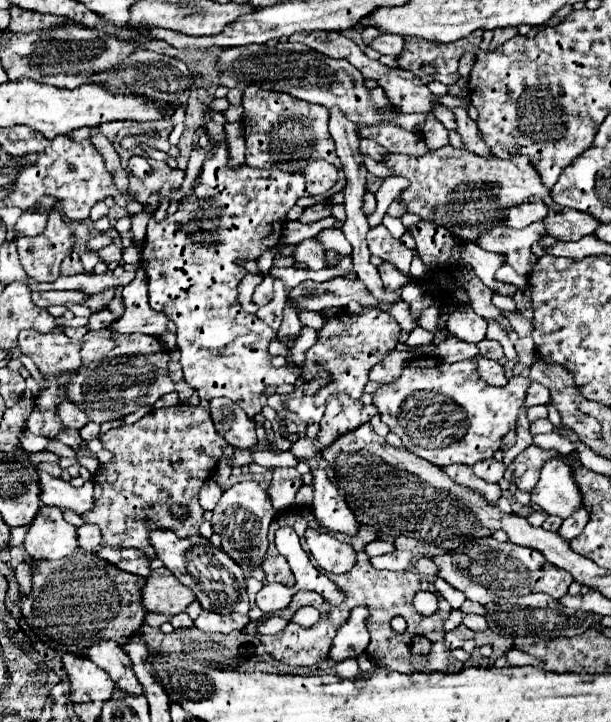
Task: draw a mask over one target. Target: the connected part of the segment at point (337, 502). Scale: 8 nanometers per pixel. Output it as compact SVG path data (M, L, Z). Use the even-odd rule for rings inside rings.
M312 468L312 474L314 474L312 514L316 516L318 524L322 528L328 528L330 532L342 532L346 536L356 536L360 524L356 522L356 516L346 506L346 500L330 484L322 468Z

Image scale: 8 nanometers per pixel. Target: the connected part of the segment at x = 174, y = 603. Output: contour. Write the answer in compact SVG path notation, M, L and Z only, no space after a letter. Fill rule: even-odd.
M168 568L152 570L150 578L146 580L142 588L142 604L150 612L174 616L188 608L190 602L194 602L196 596L190 592L190 588L182 586L178 580L174 580L172 572Z

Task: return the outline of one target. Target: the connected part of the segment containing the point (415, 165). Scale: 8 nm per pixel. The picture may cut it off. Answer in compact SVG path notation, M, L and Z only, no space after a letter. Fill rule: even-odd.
M446 144L438 150L428 150L422 156L386 154L382 164L392 170L392 176L404 176L410 182L410 186L400 192L396 202L406 206L412 214L446 226L448 232L460 242L476 244L478 238L490 232L492 226L502 226L508 206L504 206L500 198L514 198L514 205L541 199L548 207L562 210L561 206L550 200L550 190L542 188L542 182L526 156L516 154L502 160L496 156L478 156Z

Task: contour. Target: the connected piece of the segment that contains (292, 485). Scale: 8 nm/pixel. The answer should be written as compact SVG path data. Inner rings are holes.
M286 468L286 470L276 470L272 476L272 488L268 490L272 506L276 510L286 510L294 506L294 496L296 490L302 486L302 478L296 470Z

